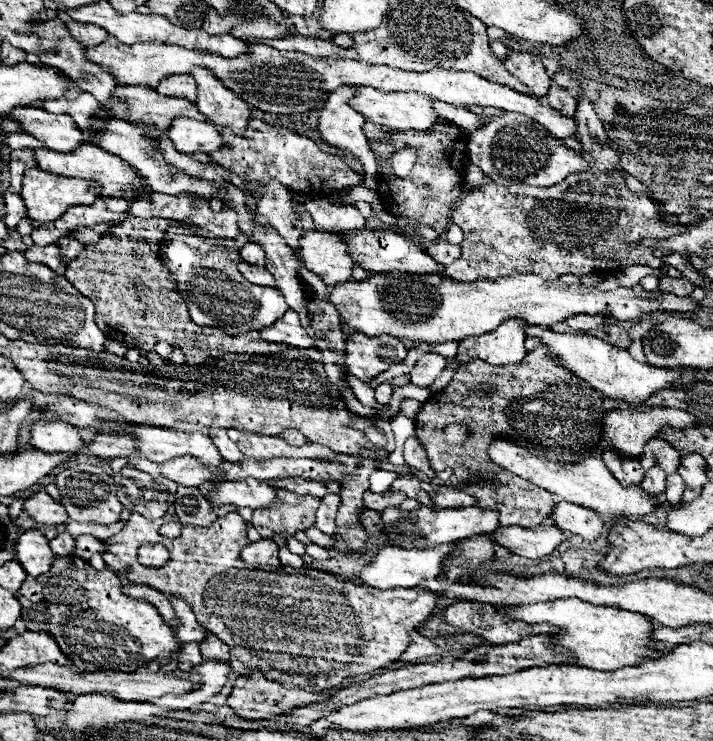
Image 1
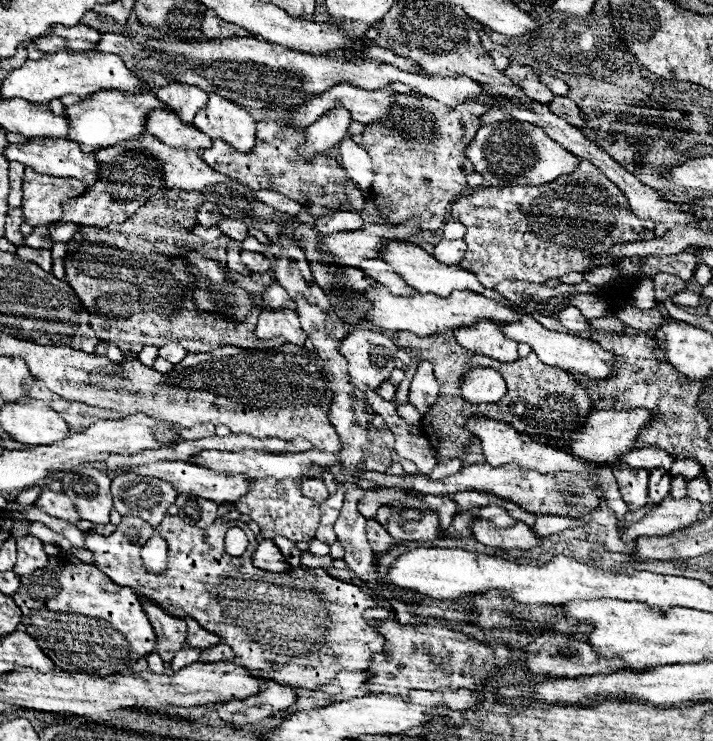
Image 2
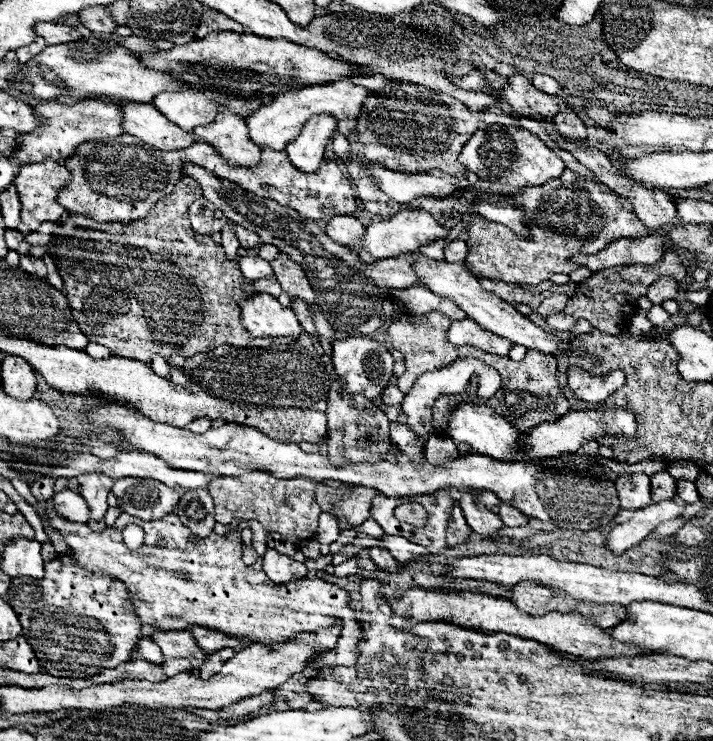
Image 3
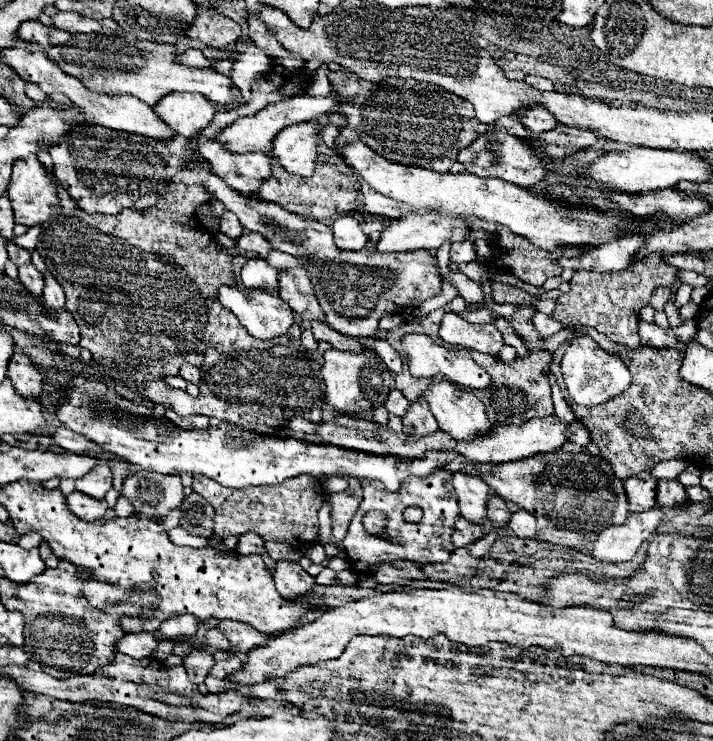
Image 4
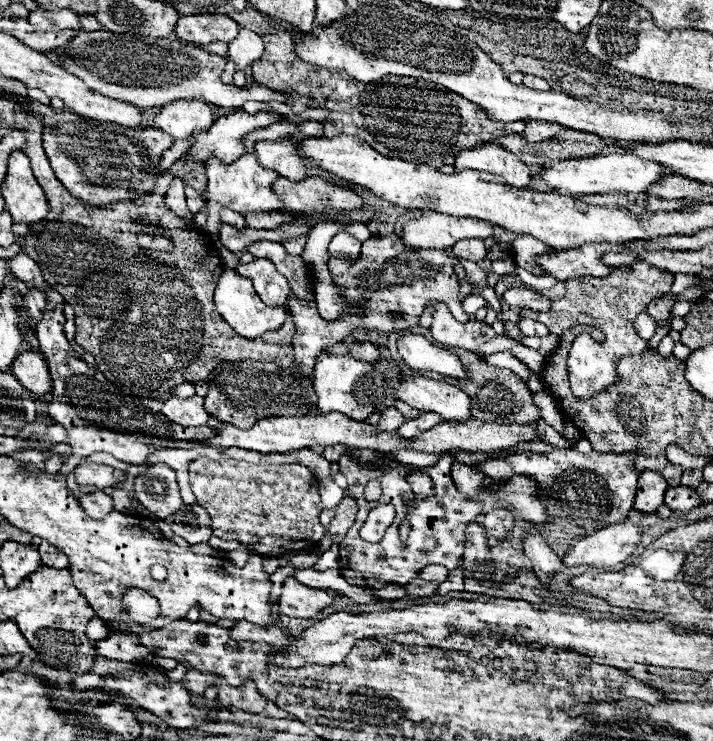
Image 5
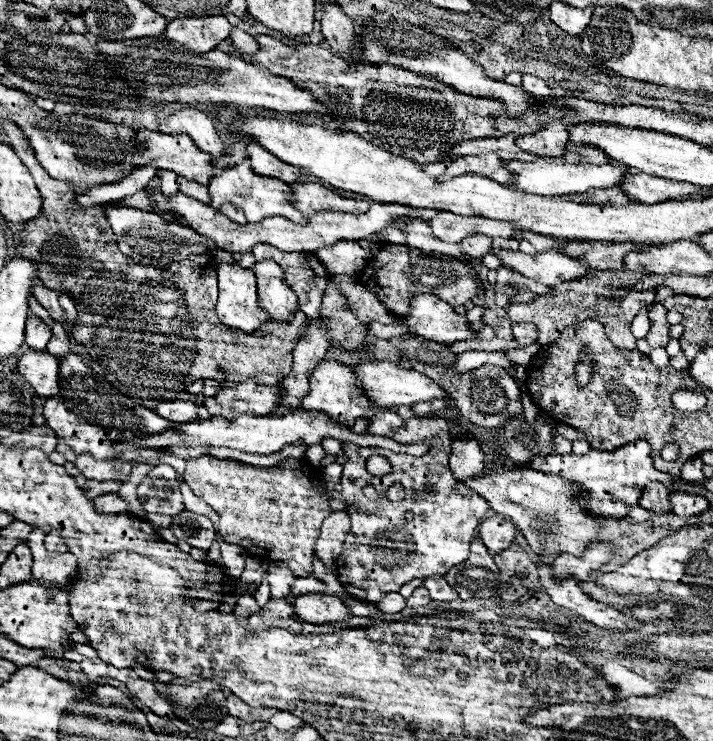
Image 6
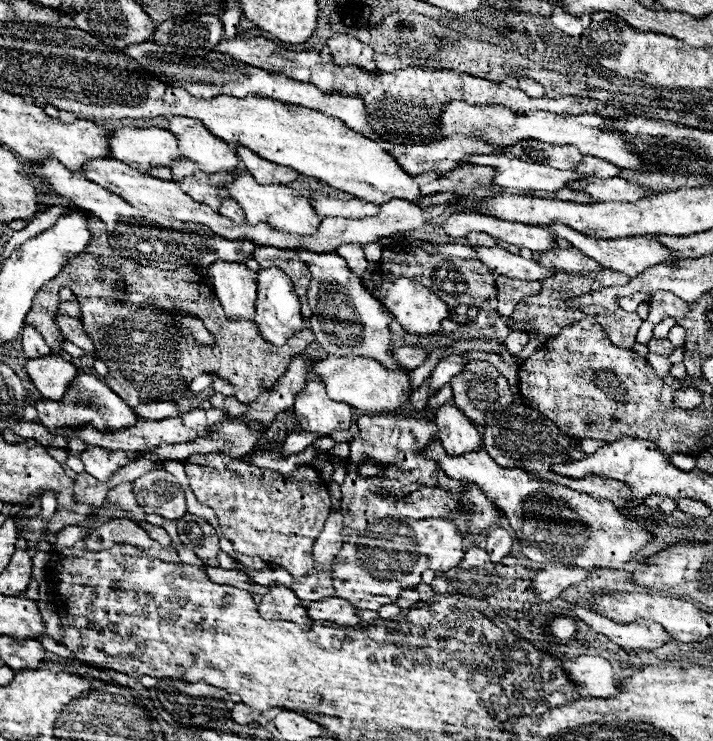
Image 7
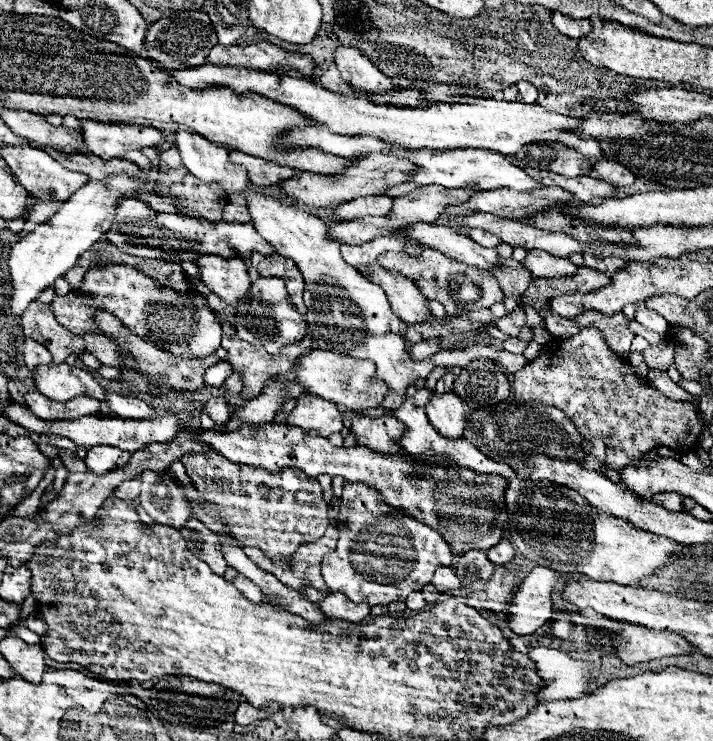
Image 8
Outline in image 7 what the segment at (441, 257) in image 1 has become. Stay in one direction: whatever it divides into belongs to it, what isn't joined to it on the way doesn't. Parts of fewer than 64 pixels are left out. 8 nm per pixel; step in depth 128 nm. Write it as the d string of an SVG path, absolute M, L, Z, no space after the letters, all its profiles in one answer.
M468 234L466 240L470 246L486 246L486 248L496 246L496 238L490 238L488 234Z

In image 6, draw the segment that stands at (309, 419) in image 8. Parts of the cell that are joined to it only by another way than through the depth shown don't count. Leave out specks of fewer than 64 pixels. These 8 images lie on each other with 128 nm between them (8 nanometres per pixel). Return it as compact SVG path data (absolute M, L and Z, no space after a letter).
M322 360L312 376L310 376L310 392L308 396L302 398L300 406L304 410L316 410L316 412L322 412L326 416L330 416L334 422L350 428L354 426L356 418L364 418L368 412L370 412L370 400L362 394L360 390L360 382L356 380L354 372L350 370L350 366L346 364L338 364L338 362L326 362Z

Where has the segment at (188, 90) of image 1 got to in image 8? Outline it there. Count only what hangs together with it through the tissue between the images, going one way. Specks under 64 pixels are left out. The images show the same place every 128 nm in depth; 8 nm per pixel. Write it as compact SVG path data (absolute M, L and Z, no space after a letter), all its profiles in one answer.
M182 126L176 132L176 148L180 150L184 166L202 182L216 182L230 196L242 196L250 188L250 180L244 166L228 160L228 150L198 138L194 132L186 132Z

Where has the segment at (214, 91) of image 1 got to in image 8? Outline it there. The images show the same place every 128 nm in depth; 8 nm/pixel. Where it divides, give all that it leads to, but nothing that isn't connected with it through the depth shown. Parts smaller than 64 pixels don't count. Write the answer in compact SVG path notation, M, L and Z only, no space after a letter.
M252 192L246 196L248 208L252 214L254 228L262 238L274 242L274 248L280 256L294 260L304 278L304 304L308 308L306 322L308 334L312 336L316 348L348 354L354 358L368 358L376 362L376 378L386 382L392 392L406 394L410 386L418 380L426 378L436 368L444 366L460 366L466 368L472 360L480 358L500 362L508 372L518 372L530 360L524 354L500 352L494 346L470 346L464 350L440 350L426 360L412 360L406 350L406 340L402 334L402 320L390 310L386 294L380 286L368 282L358 274L356 268L346 264L340 256L340 242L330 240L328 226L316 218L306 214L294 204L286 204L284 200L276 200L264 196L260 192Z

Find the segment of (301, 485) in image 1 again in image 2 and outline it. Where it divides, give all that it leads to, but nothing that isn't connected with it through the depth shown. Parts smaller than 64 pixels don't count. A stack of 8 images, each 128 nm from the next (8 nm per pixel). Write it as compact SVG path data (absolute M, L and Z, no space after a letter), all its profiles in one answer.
M318 478L314 480L302 480L302 494L312 498L312 500L318 500L318 502L324 502L328 498L328 490L326 490L326 484Z

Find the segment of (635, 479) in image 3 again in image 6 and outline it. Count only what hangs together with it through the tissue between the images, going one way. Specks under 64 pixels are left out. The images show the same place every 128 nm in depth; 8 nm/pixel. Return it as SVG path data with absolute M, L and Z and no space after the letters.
M652 482L642 492L638 504L650 512L656 512L656 514L670 512L670 490L666 490L666 486L662 486L660 482Z

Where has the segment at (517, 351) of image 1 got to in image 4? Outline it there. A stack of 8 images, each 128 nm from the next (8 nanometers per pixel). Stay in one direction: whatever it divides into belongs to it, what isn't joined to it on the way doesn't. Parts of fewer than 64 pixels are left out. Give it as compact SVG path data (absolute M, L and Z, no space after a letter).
M446 312L440 322L440 338L448 344L478 350L482 354L498 356L504 340L494 324L470 324L454 312Z

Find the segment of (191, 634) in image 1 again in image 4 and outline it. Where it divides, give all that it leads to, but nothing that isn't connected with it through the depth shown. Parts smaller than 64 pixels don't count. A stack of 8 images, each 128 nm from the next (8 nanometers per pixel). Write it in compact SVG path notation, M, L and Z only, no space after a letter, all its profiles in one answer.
M220 622L218 630L230 640L232 644L232 654L246 654L248 650L252 650L254 646L266 646L266 642L270 640L268 634L262 634L258 630L254 630L250 624L244 624L244 622Z

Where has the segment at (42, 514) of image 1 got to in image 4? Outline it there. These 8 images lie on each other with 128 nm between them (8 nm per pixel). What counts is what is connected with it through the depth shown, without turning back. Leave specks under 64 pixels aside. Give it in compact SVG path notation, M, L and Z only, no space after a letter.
M72 492L66 496L66 502L68 502L68 508L82 520L86 522L92 522L92 520L98 520L106 514L108 510L108 504L106 500L94 500L94 498L86 498L86 494L78 494L78 492Z

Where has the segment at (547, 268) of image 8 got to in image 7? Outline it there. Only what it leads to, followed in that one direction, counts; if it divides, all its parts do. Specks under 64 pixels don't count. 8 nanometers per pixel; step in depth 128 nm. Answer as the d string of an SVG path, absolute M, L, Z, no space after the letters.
M558 248L558 250L550 250L550 254L540 254L538 264L544 268L568 272L568 274L602 270L596 262L590 262L590 258L586 258L580 250L574 250L574 248Z

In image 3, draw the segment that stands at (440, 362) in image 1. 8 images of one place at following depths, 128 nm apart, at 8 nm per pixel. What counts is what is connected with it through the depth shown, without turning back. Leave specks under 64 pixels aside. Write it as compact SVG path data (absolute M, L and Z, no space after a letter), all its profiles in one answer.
M458 358L456 362L452 362L448 366L442 366L438 370L420 374L416 378L412 390L406 394L406 398L402 402L402 412L408 418L406 426L414 434L418 434L418 436L432 436L434 434L432 406L434 406L434 400L442 394L442 390L468 390L468 394L476 392L476 396L486 400L486 398L494 396L500 390L500 374L494 368L490 368L484 362L480 362L478 358Z

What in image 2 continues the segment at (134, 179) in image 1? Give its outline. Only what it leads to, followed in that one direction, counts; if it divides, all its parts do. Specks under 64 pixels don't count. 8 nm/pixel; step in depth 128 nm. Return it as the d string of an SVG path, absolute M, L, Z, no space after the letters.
M34 138L28 140L26 144L8 144L4 150L4 156L8 162L20 162L24 166L32 166L38 172L46 172L50 176L58 178L78 178L84 184L94 184L98 178L98 162L94 160L94 154L86 154L80 150L76 142L62 140L62 138L52 138L52 140L42 140Z

